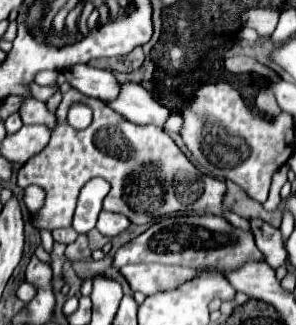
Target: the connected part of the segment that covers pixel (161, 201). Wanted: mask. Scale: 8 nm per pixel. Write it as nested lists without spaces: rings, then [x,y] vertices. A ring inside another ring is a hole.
[[[75,89],[63,93],[63,101],[57,107],[57,119],[57,129],[47,147],[31,157],[17,173],[17,185],[39,185],[45,191],[45,203],[33,217],[33,227],[37,231],[71,227],[79,191],[93,177],[105,177],[111,185],[109,195],[103,199],[103,209],[127,213],[135,225],[151,223],[161,215],[177,211],[221,215],[225,209],[225,183],[203,175],[163,129],[155,125],[129,123],[103,101],[87,97]],[[73,103],[83,103],[93,109],[93,121],[83,131],[75,131],[65,123],[67,111]]]

